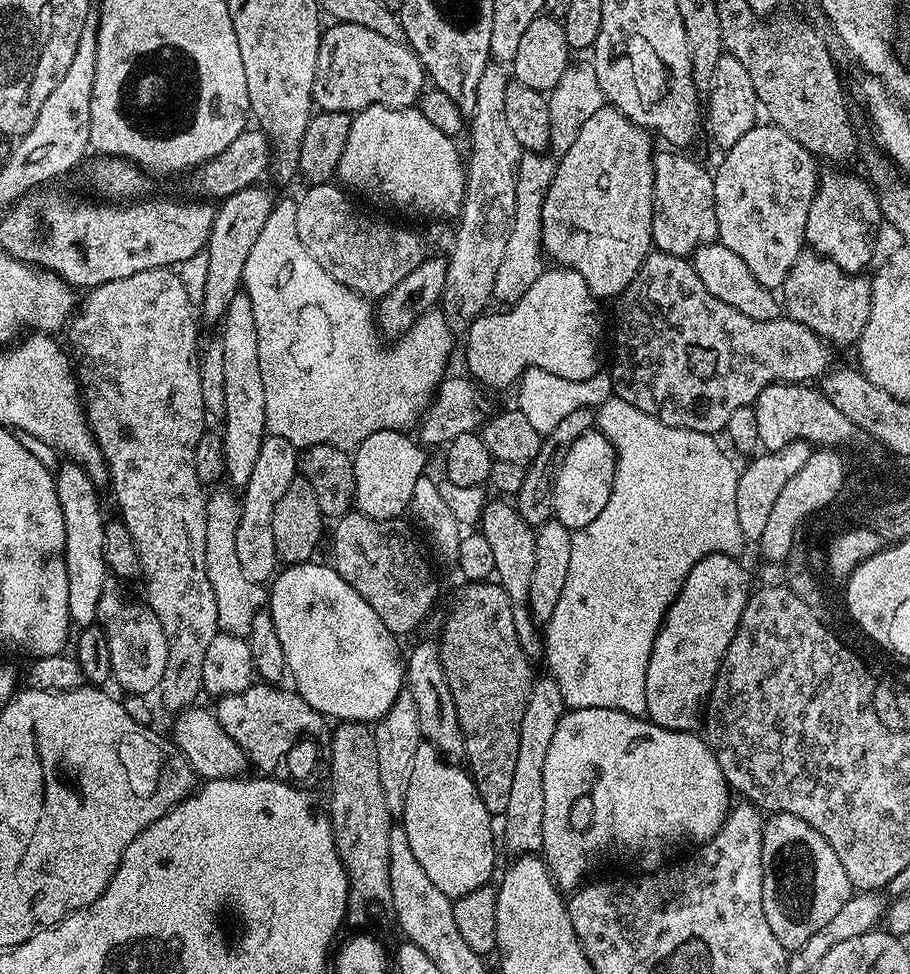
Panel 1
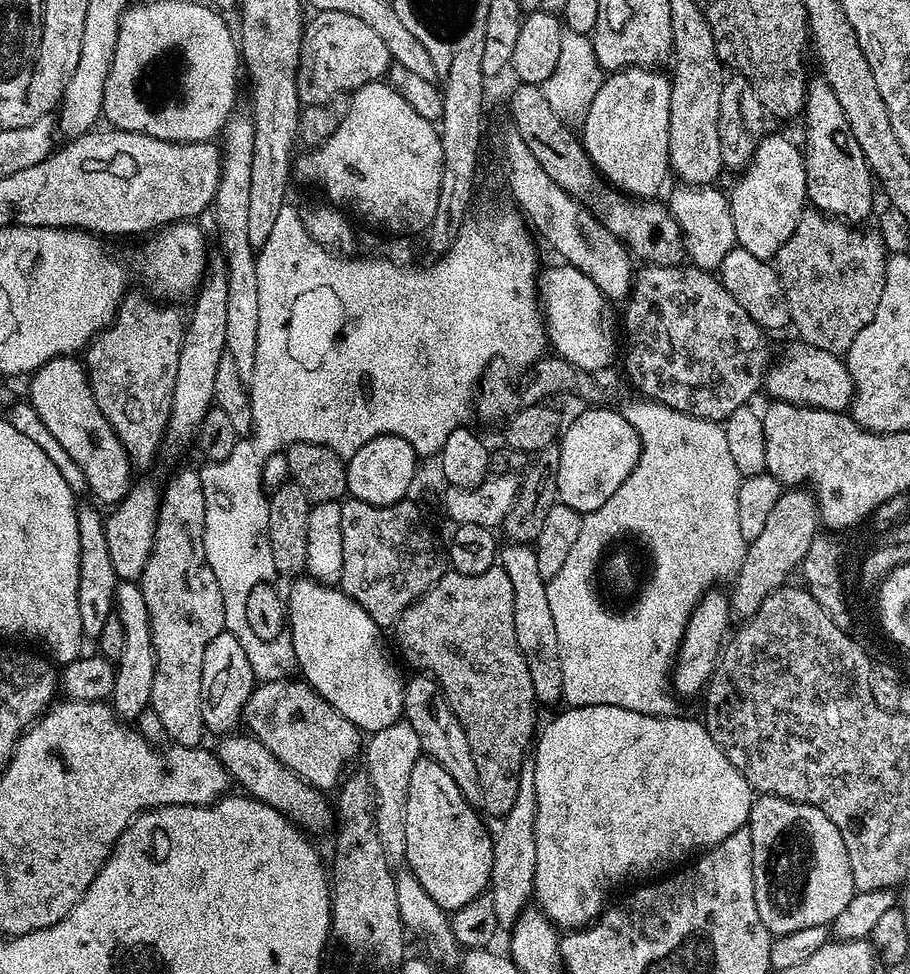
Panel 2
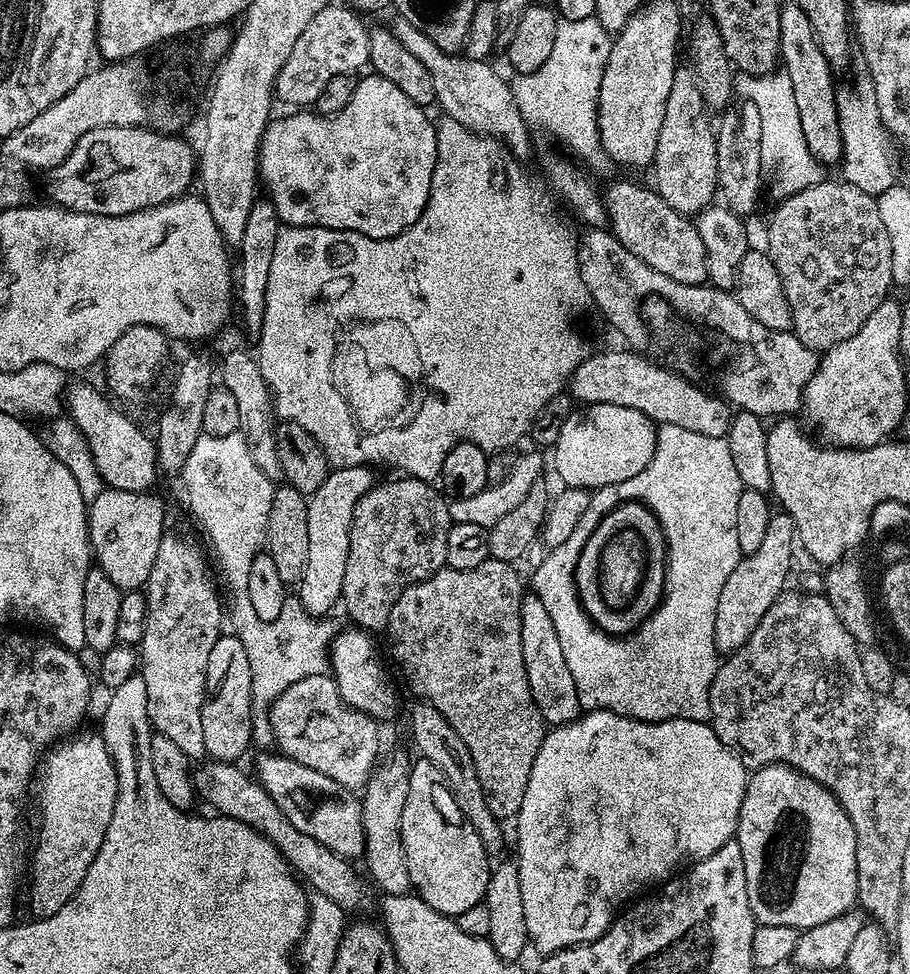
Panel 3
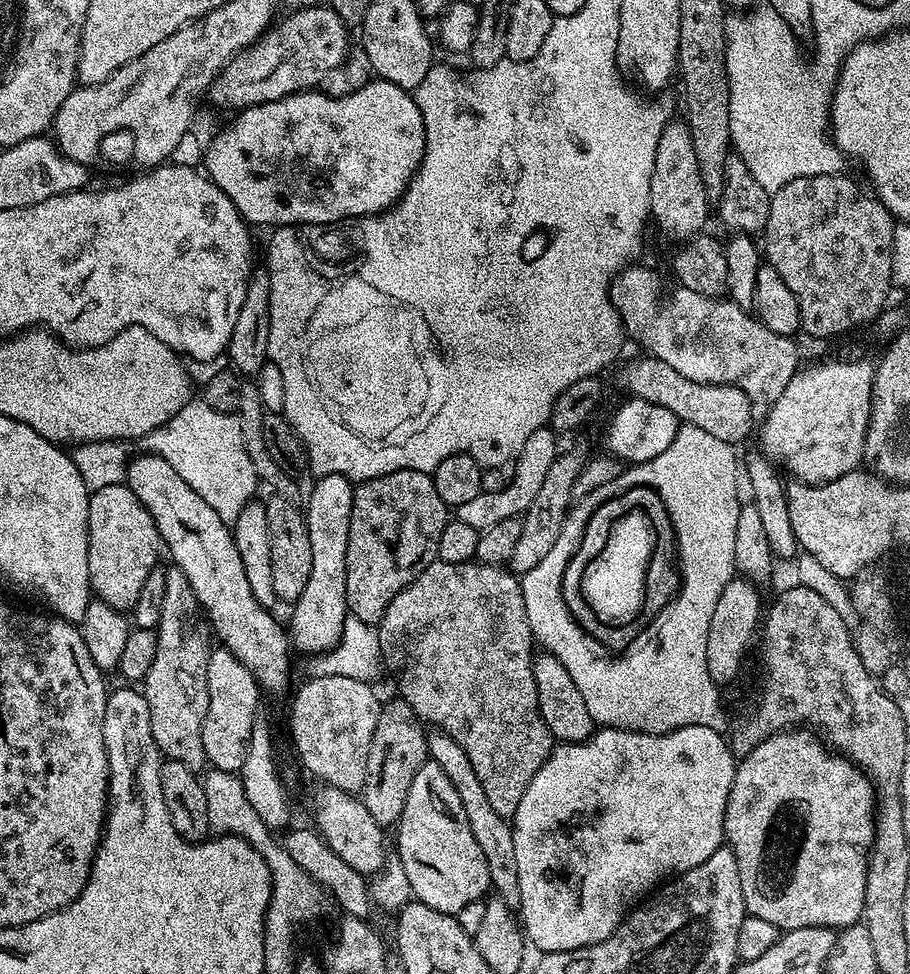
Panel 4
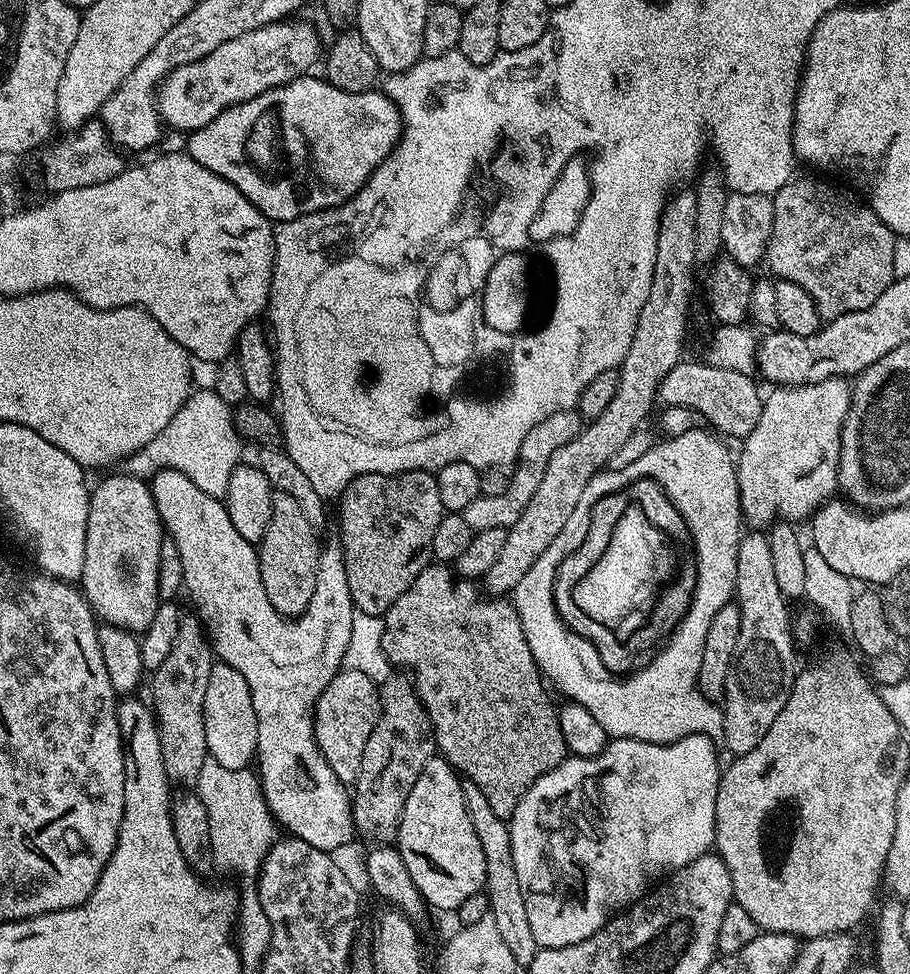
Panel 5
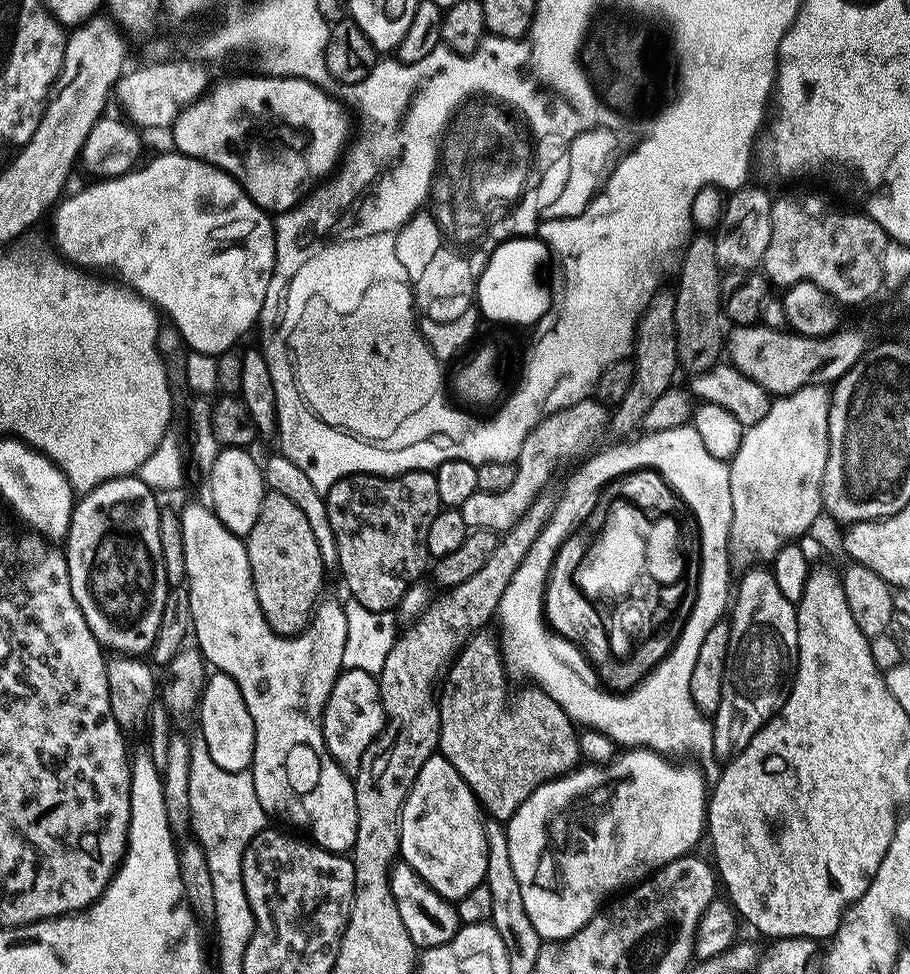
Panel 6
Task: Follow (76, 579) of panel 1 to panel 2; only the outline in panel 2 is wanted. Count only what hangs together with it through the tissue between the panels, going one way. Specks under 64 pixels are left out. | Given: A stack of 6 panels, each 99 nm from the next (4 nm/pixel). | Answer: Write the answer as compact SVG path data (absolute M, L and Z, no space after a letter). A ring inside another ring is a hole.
M81 503L76 510L78 518L78 615L82 617L85 637L98 638L106 627L106 618L114 614L116 585L114 565L110 562L110 549L106 547L105 517L95 503Z

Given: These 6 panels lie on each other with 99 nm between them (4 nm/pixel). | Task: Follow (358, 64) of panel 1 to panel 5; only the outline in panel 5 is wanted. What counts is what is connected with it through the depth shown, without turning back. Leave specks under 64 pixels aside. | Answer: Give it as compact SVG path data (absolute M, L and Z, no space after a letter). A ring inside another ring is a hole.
M285 18L283 20L277 20L274 24L267 24L262 26L258 30L250 30L246 34L242 34L238 38L230 38L230 42L222 42L222 46L218 46L218 50L214 50L210 54L203 56L201 60L195 60L189 64L183 64L178 66L174 71L168 73L163 80L160 81L155 93L154 99L156 101L156 110L160 113L160 119L165 125L168 124L172 128L177 128L178 131L184 132L183 134L191 134L196 131L197 128L203 128L205 124L209 124L211 120L218 114L222 114L228 108L234 107L235 104L241 104L246 102L250 98L254 98L258 94L263 92L269 92L272 88L277 88L283 84L289 84L290 81L298 79L298 77L311 73L313 71L312 63L319 61L322 56L322 44L320 48L320 40L316 37L316 32L308 24L299 24L296 18Z

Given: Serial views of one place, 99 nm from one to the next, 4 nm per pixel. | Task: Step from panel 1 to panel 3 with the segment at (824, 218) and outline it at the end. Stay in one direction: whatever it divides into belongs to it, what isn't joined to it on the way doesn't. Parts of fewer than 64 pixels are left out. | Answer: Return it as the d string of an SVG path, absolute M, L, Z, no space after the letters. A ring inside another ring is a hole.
M784 2L780 6L779 63L782 71L790 78L802 132L812 153L821 162L839 161L844 155L844 138L840 126L838 84L832 81L834 69L818 46L818 38L814 34L814 26L810 26L810 18L806 18L806 14L795 2Z

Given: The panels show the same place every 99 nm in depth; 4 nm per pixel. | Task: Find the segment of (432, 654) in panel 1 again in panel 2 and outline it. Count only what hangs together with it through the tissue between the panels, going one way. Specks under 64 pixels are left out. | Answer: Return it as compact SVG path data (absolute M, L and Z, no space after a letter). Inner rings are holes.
M416 674L413 680L409 679L405 683L403 719L407 720L410 726L414 726L421 753L427 759L438 762L438 766L442 766L442 770L446 770L446 774L454 778L458 790L462 790L464 797L473 806L479 805L482 786L478 782L476 763L470 755L470 742L466 742L466 730L462 730L462 722L458 722L454 710L450 710L450 702L446 702L444 691L435 678L427 674Z

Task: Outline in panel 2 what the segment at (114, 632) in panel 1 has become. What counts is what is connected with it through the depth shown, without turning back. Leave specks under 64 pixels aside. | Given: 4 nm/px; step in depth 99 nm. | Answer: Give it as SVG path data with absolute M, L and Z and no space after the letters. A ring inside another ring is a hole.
M121 580L117 583L114 615L122 622L122 630L126 634L126 646L122 649L122 658L115 661L116 677L110 703L119 719L134 722L150 701L150 690L154 686L154 666L156 665L150 634L150 614L146 610L146 598L142 598L142 590L137 581Z

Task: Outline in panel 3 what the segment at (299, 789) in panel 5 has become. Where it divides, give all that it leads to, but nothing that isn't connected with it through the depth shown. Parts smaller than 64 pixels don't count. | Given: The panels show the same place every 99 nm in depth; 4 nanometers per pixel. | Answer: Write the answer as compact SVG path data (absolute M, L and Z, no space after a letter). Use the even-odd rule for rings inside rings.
M76 384L71 388L72 385L66 392L67 415L86 438L94 466L98 466L105 485L127 492L149 491L158 473L155 439L148 437L126 413L119 412L117 405L94 385ZM355 464L349 468L332 468L328 473L326 482L314 490L314 494L307 497L308 509L306 510L306 530L310 534L310 550L306 554L306 570L298 585L298 603L303 606L309 616L324 618L329 615L332 607L341 603L340 591L342 590L342 577L346 574L346 558L350 558L350 546L348 545L348 531L354 514L354 506L358 506L358 498L371 490L374 483L371 467Z

